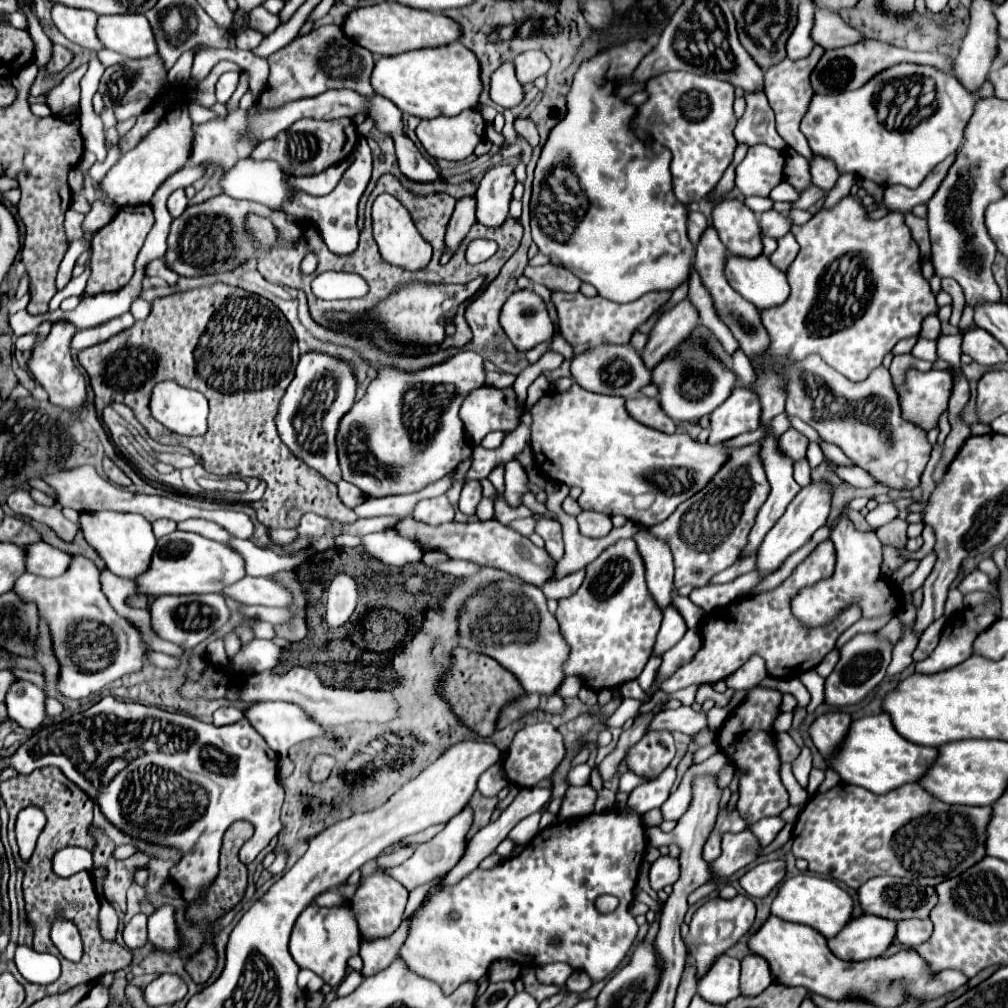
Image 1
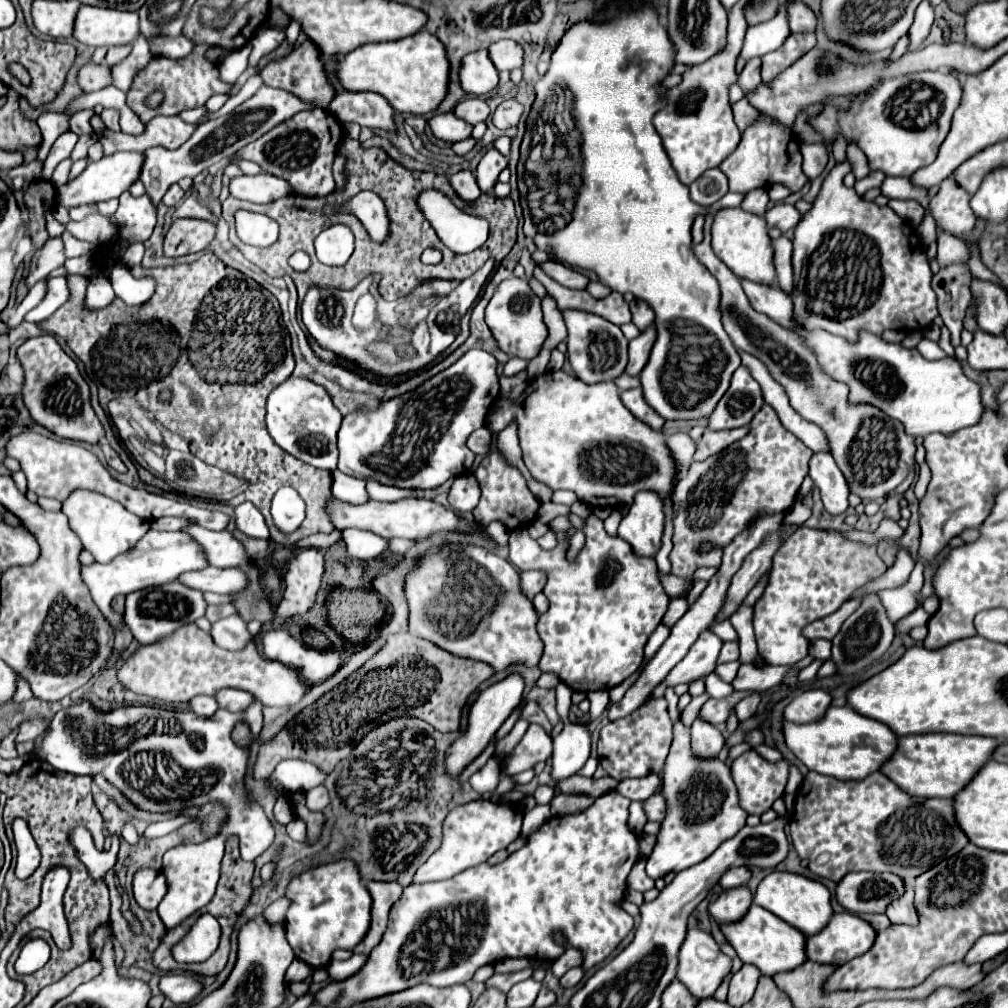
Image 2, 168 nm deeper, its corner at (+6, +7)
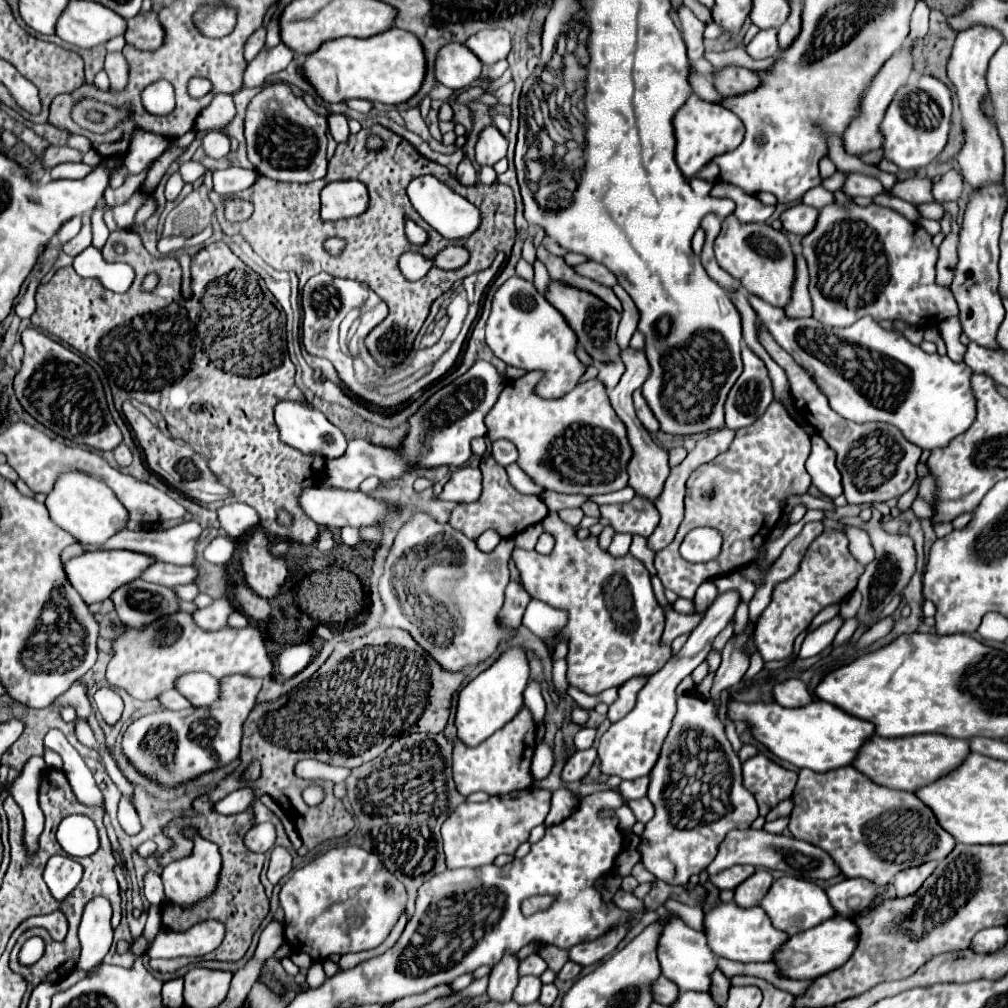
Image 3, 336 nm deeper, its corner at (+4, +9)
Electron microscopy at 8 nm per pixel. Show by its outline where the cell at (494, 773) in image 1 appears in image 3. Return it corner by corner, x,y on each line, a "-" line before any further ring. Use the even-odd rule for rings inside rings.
526,706
516,714
512,722
494,732
486,742
478,746
464,746
464,742
456,738
452,746
454,784
462,796
470,796
472,792
486,792
490,796
508,794
514,790
530,788
534,784
534,778
530,774
530,762
536,746
536,722

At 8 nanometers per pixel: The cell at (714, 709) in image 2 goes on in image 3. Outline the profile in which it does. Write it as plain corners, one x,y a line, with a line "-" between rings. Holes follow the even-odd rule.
812,700
808,706
784,708
776,702
730,702
728,716
732,720
750,722
752,738
766,746
774,756
796,768
810,768
814,772
826,772
842,766
850,766
860,746
874,734
874,724
846,714
834,704
824,700

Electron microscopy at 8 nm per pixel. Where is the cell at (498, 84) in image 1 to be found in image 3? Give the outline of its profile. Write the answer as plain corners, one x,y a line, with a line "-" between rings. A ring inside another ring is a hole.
450,42
440,48
434,60
434,78
438,84
444,84
452,90
470,88
480,78
482,64
464,44

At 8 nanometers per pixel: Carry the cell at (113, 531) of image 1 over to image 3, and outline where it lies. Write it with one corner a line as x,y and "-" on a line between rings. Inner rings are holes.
64,472
54,482
54,488
46,496
46,508
56,526
70,532
84,544
102,544
116,532
126,528
128,512
116,494
98,478
92,478
84,472

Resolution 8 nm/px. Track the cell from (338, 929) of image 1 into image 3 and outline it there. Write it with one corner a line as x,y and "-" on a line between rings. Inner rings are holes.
358,846
332,848
296,870
280,890
284,936
292,952
306,952
314,962
330,954
372,950
388,938
400,914
406,912
406,888
384,868
380,858

